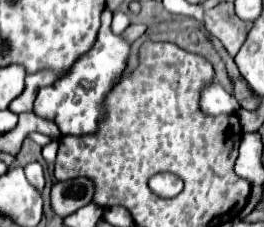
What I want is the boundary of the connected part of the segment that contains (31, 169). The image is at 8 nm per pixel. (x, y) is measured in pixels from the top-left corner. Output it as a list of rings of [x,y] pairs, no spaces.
[[[28,163],[24,169],[26,169],[26,177],[30,179],[30,183],[32,183],[38,191],[42,191],[42,189],[44,189],[44,185],[46,185],[42,165],[40,165],[40,163]]]

